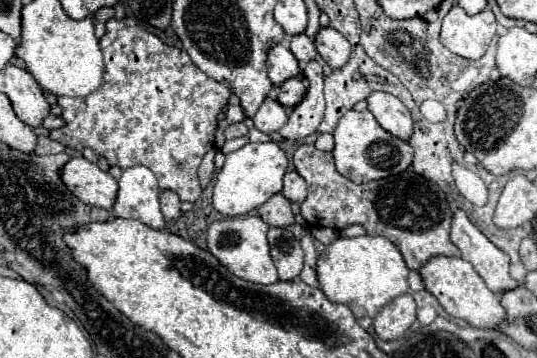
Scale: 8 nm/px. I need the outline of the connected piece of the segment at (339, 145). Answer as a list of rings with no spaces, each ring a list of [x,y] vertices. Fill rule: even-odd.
[[[347,111],[337,129],[333,131],[335,137],[335,167],[337,171],[351,179],[353,183],[367,183],[373,179],[383,179],[389,175],[403,173],[413,159],[413,147],[407,141],[401,141],[399,137],[387,133],[373,117],[371,111]]]

